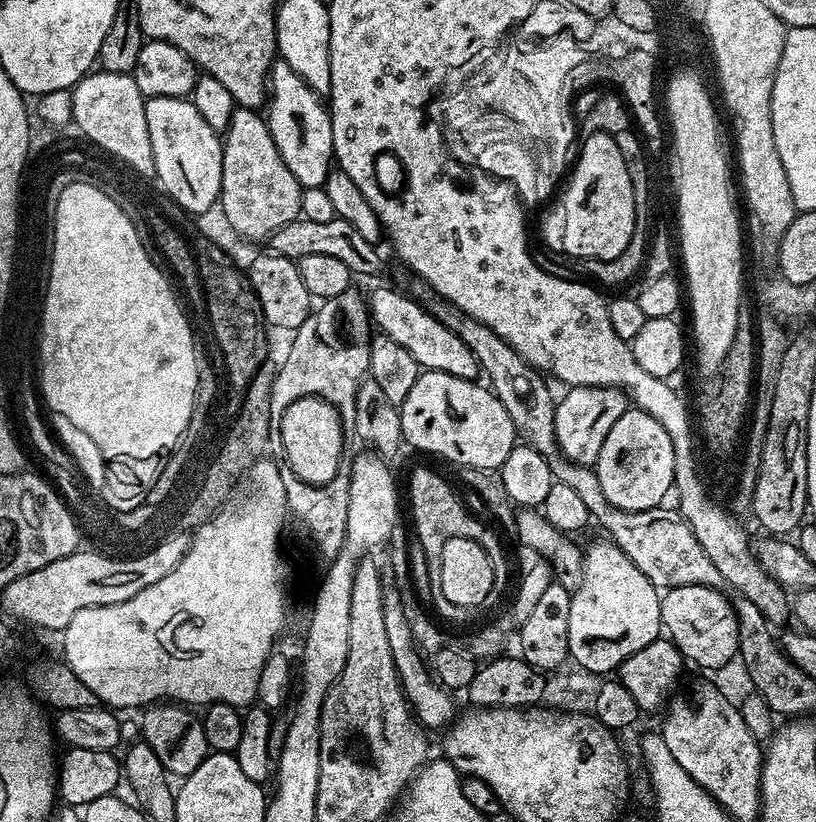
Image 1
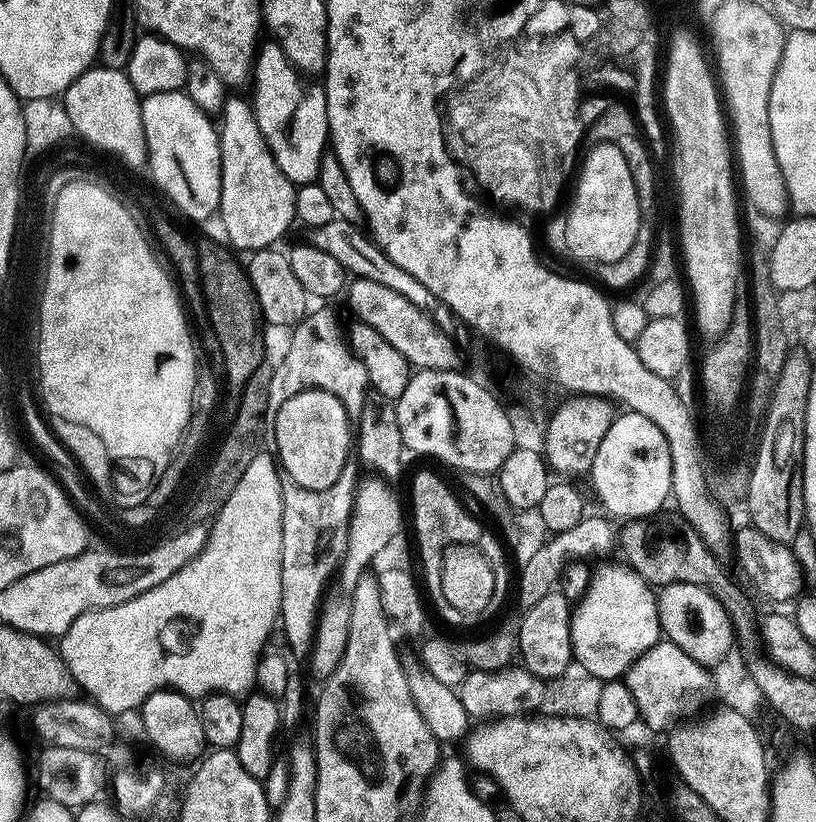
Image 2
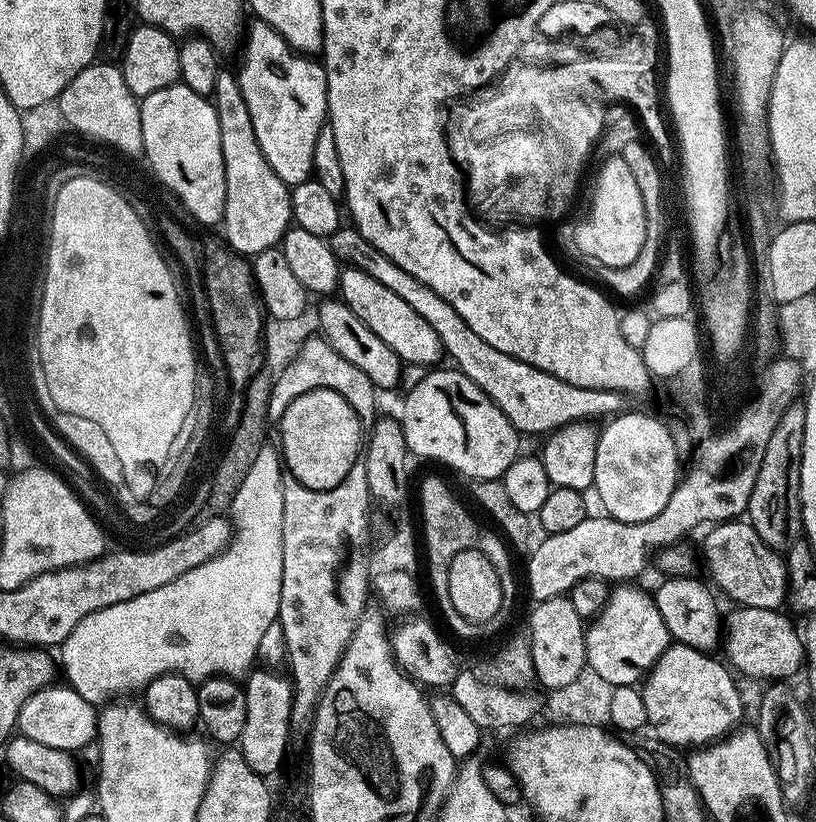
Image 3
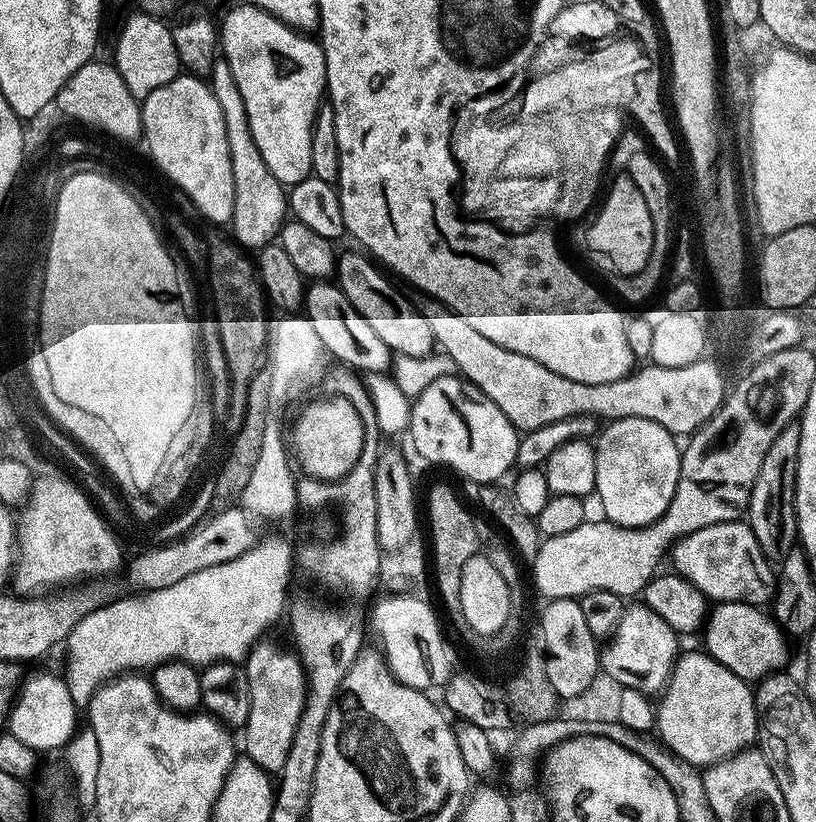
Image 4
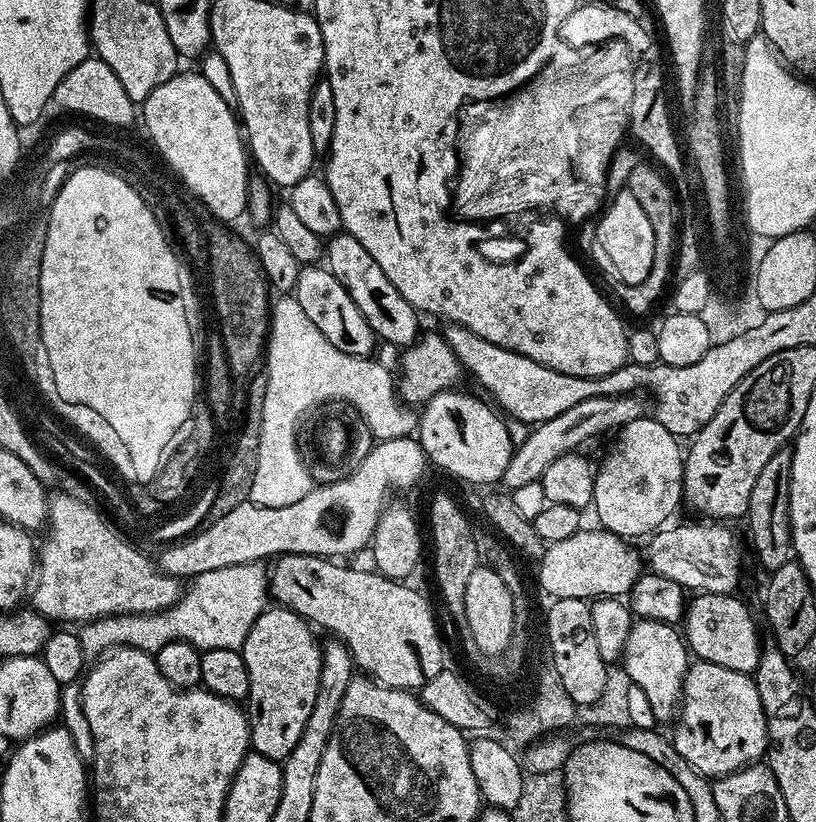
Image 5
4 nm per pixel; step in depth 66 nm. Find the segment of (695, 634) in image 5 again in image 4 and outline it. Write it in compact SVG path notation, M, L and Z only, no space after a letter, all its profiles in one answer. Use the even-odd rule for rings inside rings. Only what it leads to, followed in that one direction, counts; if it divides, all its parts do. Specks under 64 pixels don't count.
M717 603L709 611L702 628L703 651L726 666L726 670L749 682L759 682L769 672L781 671L788 660L789 641L775 619L764 611L763 607L755 604Z

